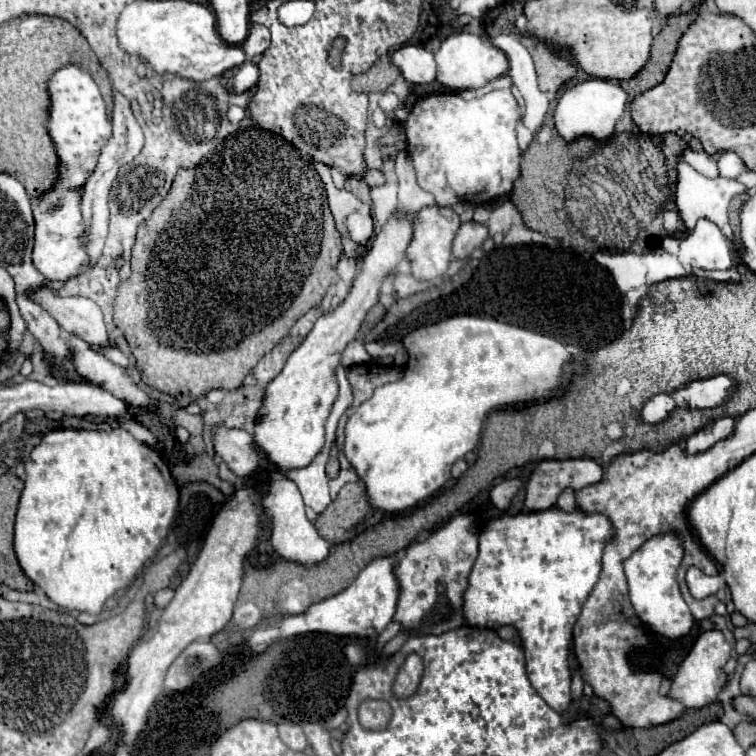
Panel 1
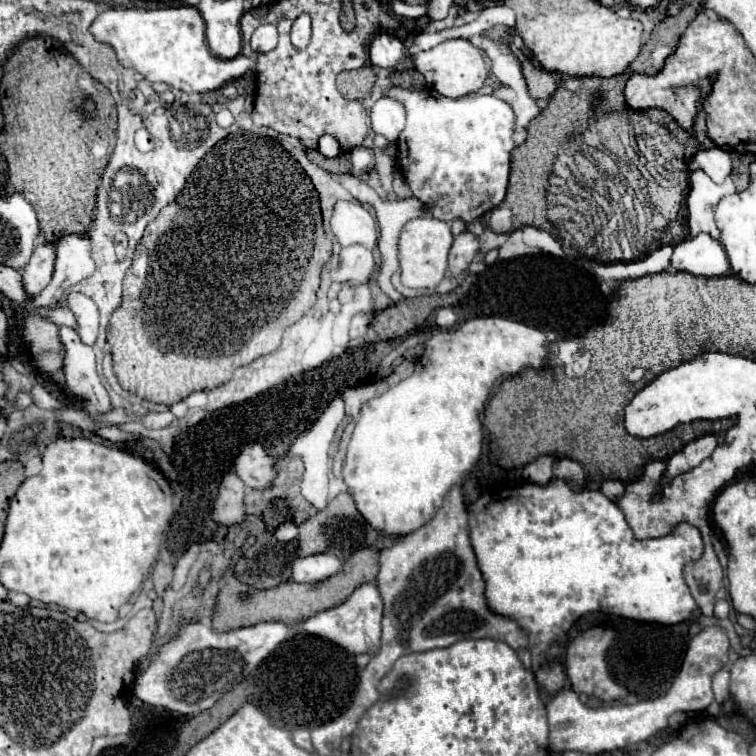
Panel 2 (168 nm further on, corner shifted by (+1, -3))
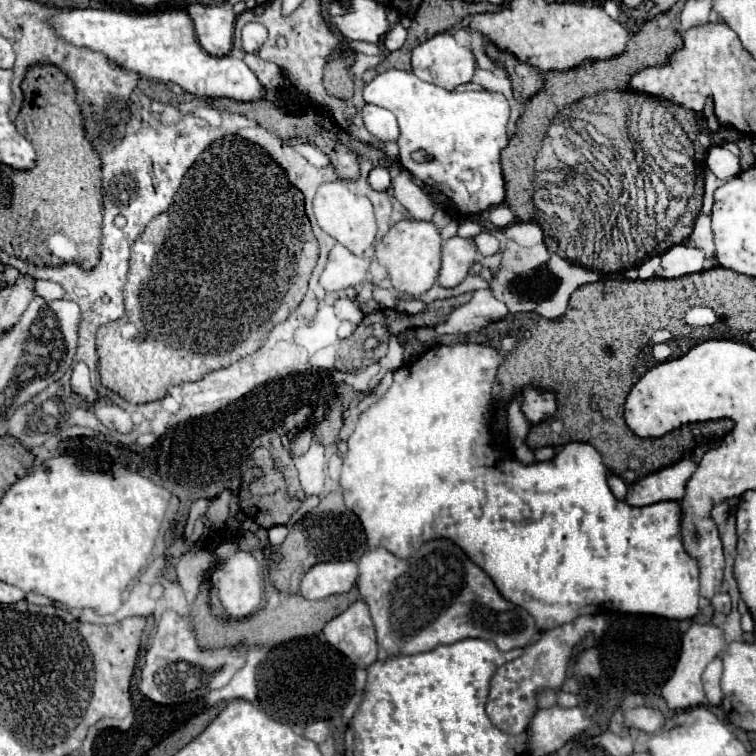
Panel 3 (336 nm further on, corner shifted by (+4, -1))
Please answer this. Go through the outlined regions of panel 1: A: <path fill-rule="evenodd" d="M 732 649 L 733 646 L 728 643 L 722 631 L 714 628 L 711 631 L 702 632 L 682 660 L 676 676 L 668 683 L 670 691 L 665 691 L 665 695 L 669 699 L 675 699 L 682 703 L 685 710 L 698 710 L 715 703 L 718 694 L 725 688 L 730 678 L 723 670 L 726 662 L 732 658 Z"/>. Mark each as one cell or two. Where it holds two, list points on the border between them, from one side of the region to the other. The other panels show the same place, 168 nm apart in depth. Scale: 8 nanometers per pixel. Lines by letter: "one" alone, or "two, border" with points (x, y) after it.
A: one

